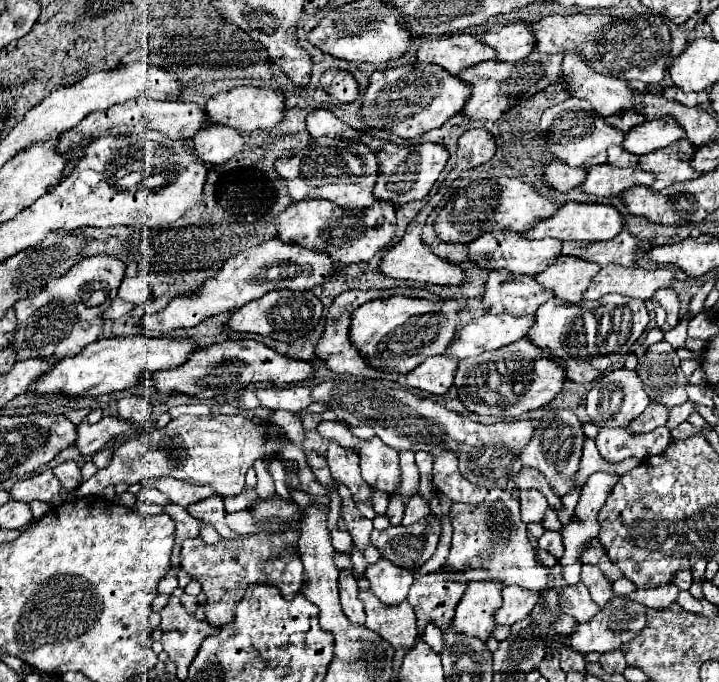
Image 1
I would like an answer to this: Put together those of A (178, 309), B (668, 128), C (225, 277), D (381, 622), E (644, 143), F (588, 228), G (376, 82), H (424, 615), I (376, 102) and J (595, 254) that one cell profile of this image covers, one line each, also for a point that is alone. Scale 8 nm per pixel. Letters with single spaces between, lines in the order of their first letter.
A C
B E
D
F
G I
H
J

